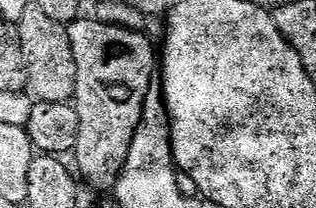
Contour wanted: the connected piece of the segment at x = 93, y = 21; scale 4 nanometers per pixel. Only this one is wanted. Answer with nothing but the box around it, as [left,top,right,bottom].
[66,16,156,192]

